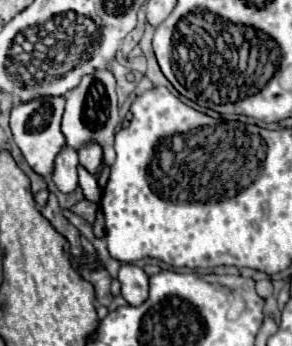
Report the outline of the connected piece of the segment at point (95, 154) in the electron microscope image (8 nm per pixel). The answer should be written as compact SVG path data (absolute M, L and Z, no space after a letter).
M90 140L86 142L80 150L78 150L78 156L80 156L80 164L90 172L94 174L96 168L102 164L102 148L98 142Z

